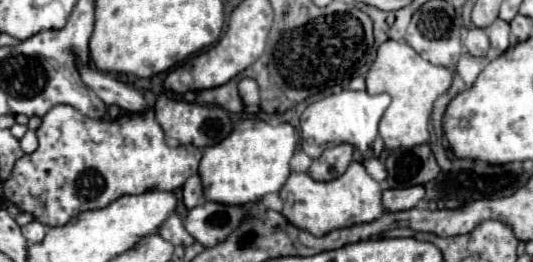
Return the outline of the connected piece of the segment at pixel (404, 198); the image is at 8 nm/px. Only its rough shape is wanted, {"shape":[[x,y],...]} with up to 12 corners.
{"shape":[[421,184],[387,188],[383,206],[391,212],[415,208],[425,196]]}

